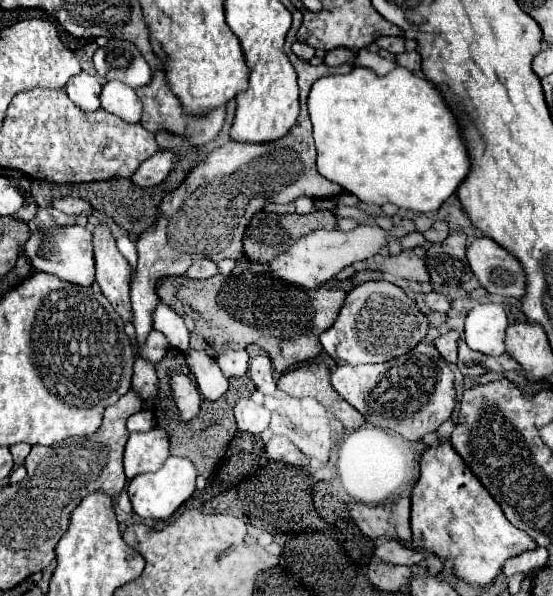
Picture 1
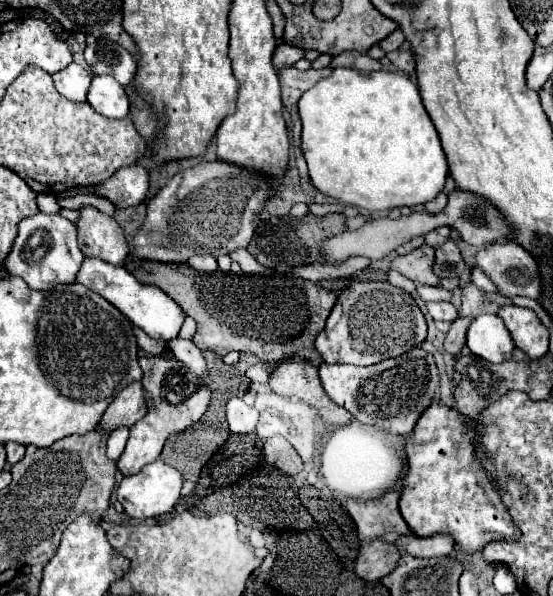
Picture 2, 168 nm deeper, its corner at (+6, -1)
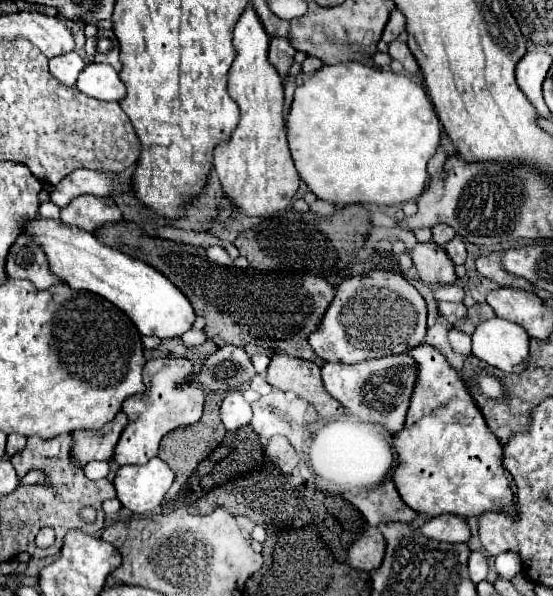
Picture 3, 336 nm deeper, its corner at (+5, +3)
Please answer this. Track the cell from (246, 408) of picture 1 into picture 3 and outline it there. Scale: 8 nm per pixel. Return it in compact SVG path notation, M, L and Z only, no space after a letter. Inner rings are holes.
M230 392L224 400L222 400L222 408L220 408L220 418L226 430L236 430L242 428L250 422L252 418L252 408L250 404L244 400L244 396L240 392Z

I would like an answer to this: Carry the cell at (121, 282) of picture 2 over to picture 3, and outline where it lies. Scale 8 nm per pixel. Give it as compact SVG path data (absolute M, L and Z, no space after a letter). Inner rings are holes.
M36 216L24 222L22 232L44 250L54 276L70 284L74 290L88 290L112 302L128 314L142 336L158 336L164 340L182 336L192 328L196 314L190 300L150 264L130 258L120 250L102 244L94 234L60 220Z

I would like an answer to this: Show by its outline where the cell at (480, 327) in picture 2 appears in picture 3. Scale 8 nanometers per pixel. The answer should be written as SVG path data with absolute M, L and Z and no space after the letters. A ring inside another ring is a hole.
M492 318L472 334L472 354L502 372L520 374L528 366L528 338L522 326Z

